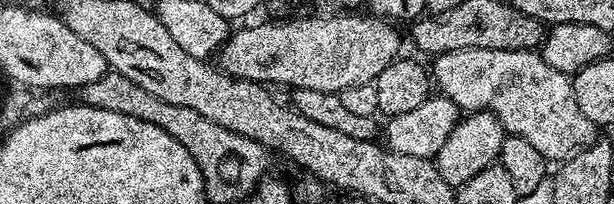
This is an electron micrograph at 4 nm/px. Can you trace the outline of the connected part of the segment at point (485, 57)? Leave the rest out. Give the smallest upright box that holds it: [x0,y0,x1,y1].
[430,48,598,162]

